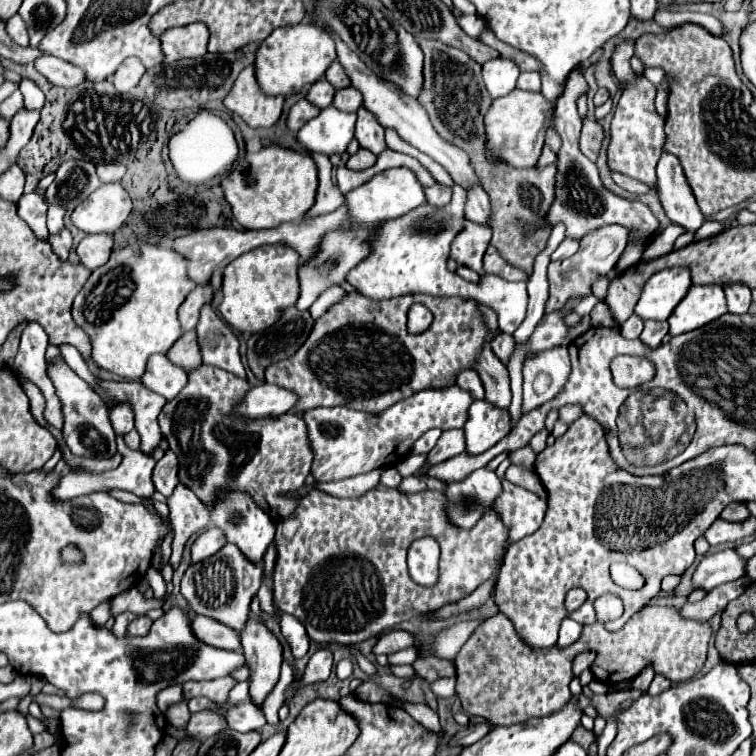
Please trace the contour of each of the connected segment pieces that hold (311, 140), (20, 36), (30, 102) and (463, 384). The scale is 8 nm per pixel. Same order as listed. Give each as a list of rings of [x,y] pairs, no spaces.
[[[335,107],[321,109],[317,117],[307,121],[297,133],[297,143],[309,153],[343,155],[355,133],[357,113],[345,113]]]
[[[19,15],[11,17],[11,21],[7,21],[7,33],[9,33],[9,37],[11,37],[15,43],[19,43],[21,47],[29,45],[27,29],[25,29],[25,23],[23,23],[23,19],[21,19]]]
[[[21,79],[21,85],[19,85],[21,93],[23,93],[23,99],[25,99],[25,107],[27,109],[41,109],[43,103],[45,103],[45,93],[37,87],[35,81],[31,79]]]
[[[463,369],[457,377],[457,385],[465,391],[469,391],[475,399],[481,399],[485,393],[483,393],[483,385],[481,385],[481,379],[479,375],[473,371],[473,369]]]

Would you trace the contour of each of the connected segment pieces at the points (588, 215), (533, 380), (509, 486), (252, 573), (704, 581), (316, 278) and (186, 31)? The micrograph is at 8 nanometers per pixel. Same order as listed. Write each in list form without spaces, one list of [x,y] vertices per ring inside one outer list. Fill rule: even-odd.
[[[573,71],[567,81],[565,81],[565,91],[561,95],[561,99],[557,101],[557,123],[555,129],[563,139],[563,145],[559,149],[559,161],[557,161],[557,183],[555,183],[555,201],[551,205],[551,211],[547,215],[549,223],[555,225],[559,221],[563,221],[567,225],[567,235],[569,237],[583,237],[585,233],[609,225],[609,223],[619,223],[625,225],[633,237],[633,233],[639,235],[647,235],[647,233],[655,233],[659,229],[659,221],[655,219],[655,215],[649,211],[647,205],[639,203],[639,201],[629,201],[629,199],[621,199],[617,195],[613,195],[611,191],[607,191],[601,185],[599,179],[599,171],[595,167],[593,161],[589,161],[581,151],[579,151],[579,131],[581,131],[581,117],[577,113],[577,99],[581,95],[585,95],[589,89],[585,77],[579,71]]]
[[[559,345],[537,353],[523,365],[523,405],[521,413],[529,413],[553,399],[569,377],[571,363],[567,347]]]
[[[503,479],[503,493],[495,501],[495,509],[499,509],[503,523],[509,527],[509,543],[515,543],[539,529],[547,501]]]
[[[227,543],[223,549],[219,549],[219,553],[211,555],[209,559],[189,565],[189,569],[185,571],[183,581],[181,581],[181,593],[189,601],[191,611],[195,611],[197,615],[213,617],[213,619],[223,621],[225,625],[241,631],[249,617],[249,603],[259,589],[261,573],[263,573],[263,569],[257,567],[255,563],[247,561],[247,557],[243,557],[243,553],[239,553],[237,545]]]
[[[733,549],[719,551],[715,555],[705,555],[697,565],[691,581],[695,589],[711,591],[721,583],[735,581],[745,575],[745,559],[741,559]]]
[[[395,167],[377,173],[367,183],[359,185],[357,189],[351,189],[351,193],[345,195],[345,201],[347,201],[347,229],[335,229],[335,233],[327,233],[323,237],[319,253],[315,255],[315,261],[299,265],[301,293],[295,305],[297,309],[309,309],[317,301],[319,293],[323,293],[323,289],[329,289],[331,285],[343,285],[353,265],[359,265],[359,261],[363,261],[363,257],[367,257],[367,253],[371,251],[367,249],[367,237],[371,237],[371,229],[375,229],[375,225],[383,225],[383,221],[391,221],[391,217],[403,217],[403,213],[417,209],[419,205],[425,203],[425,195],[423,187],[419,185],[411,169]]]
[[[191,23],[185,27],[171,27],[161,35],[165,63],[179,59],[197,59],[207,53],[209,29],[203,23]]]

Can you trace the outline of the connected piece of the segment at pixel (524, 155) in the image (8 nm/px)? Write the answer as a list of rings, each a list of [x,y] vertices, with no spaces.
[[[513,89],[509,95],[499,97],[491,103],[485,113],[485,135],[487,135],[487,161],[503,163],[513,167],[533,167],[541,155],[545,141],[545,127],[551,119],[551,105],[541,93]]]

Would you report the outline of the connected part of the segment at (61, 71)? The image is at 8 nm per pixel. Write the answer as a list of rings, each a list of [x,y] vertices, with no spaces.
[[[41,55],[33,61],[35,69],[53,85],[57,87],[75,87],[79,83],[83,83],[85,75],[81,69],[67,65],[65,61],[51,57],[51,55]]]

